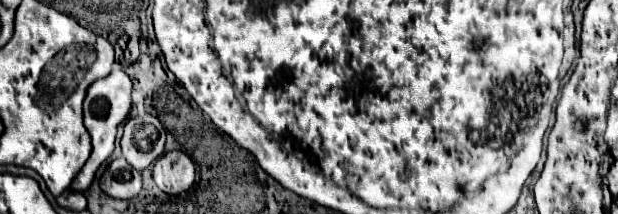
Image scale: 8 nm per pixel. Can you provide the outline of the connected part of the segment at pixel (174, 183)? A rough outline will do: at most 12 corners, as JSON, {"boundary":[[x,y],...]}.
{"boundary":[[183,151],[157,159],[153,179],[167,195],[193,185],[195,165]]}

